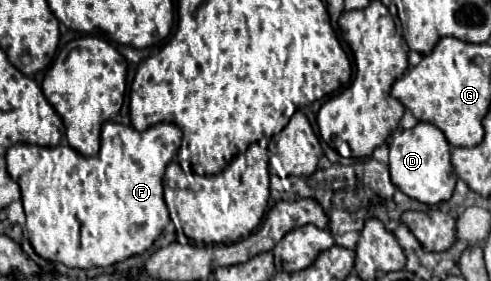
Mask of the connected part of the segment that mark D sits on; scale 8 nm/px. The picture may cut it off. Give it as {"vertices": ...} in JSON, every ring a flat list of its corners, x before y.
{"vertices":[[417,123,413,129,403,129,389,143,389,173,395,187,411,199,437,205,451,199,457,175,451,165,451,145,433,123]]}

